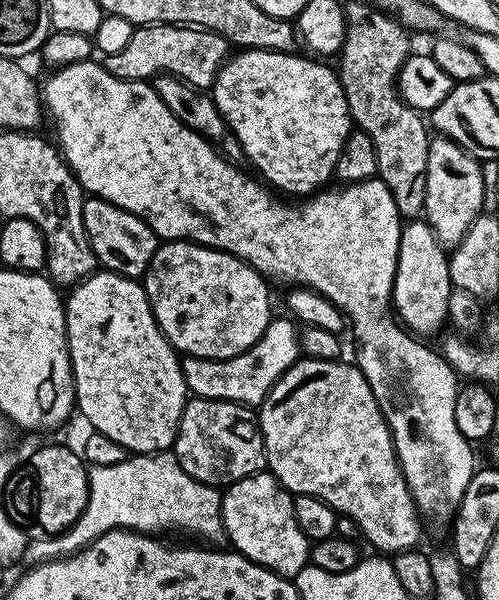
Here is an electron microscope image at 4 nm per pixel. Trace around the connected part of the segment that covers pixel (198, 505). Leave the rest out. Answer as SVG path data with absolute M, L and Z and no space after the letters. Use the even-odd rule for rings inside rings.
M172 452L131 455L123 463L111 467L92 466L88 475L89 498L83 515L79 515L70 529L38 536L38 541L30 540L25 549L26 562L69 557L112 529L131 529L146 535L160 534L160 529L182 529L185 533L206 537L209 543L226 540L221 518L222 490L187 475Z

